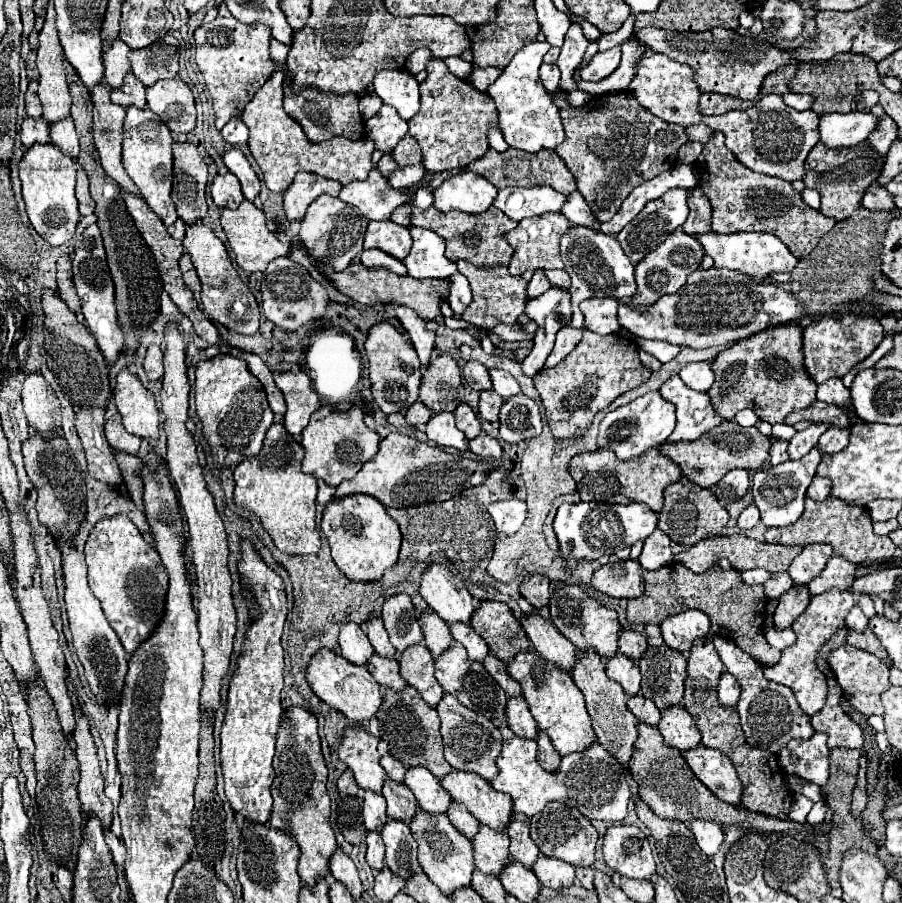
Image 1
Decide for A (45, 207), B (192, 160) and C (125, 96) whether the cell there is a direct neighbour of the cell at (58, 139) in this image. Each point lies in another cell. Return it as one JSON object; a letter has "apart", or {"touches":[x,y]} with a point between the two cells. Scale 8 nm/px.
{"A":{"touches":[61,151]},"B":"apart","C":"apart"}

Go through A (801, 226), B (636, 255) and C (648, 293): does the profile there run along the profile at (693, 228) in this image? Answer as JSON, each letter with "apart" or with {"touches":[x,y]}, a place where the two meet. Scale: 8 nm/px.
{"A":{"touches":[710,205]},"B":{"touches":[688,209]},"C":{"touches":[687,233]}}

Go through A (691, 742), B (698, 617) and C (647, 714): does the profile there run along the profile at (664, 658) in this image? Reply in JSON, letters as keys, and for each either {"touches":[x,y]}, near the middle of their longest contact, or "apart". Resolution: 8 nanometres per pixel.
{"A":{"touches":[671,707]},"B":{"touches":[676,649]},"C":{"touches":[651,701]}}

